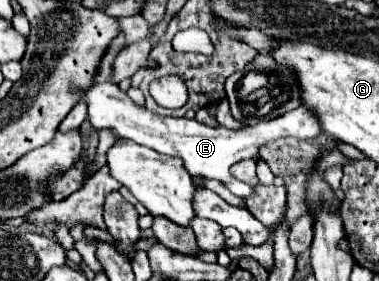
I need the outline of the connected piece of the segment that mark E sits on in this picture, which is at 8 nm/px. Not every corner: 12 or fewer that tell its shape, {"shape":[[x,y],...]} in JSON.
{"shape":[[116,84],[72,86],[94,128],[180,158],[240,198],[230,166],[270,140],[318,132],[306,108],[244,130],[136,106]]}

